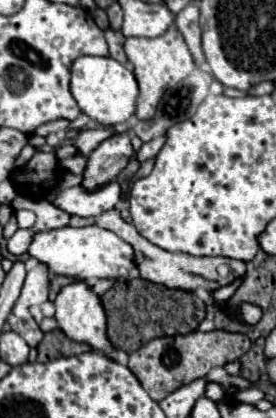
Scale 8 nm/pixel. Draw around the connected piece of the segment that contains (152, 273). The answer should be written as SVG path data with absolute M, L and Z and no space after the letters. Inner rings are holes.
M116 209L102 213L98 217L90 217L90 219L82 219L82 217L72 217L72 227L86 227L86 225L100 225L104 229L114 231L118 237L122 237L126 243L130 243L134 247L134 255L136 255L136 267L140 271L140 277L152 281L152 283L160 283L166 285L170 289L182 289L182 291L194 291L198 287L206 289L206 291L214 291L220 287L230 285L236 279L244 277L244 261L238 259L230 259L230 257L192 257L186 253L170 253L166 249L156 247L154 243L150 243L146 237L142 237L138 233L138 229L130 223L126 223Z

